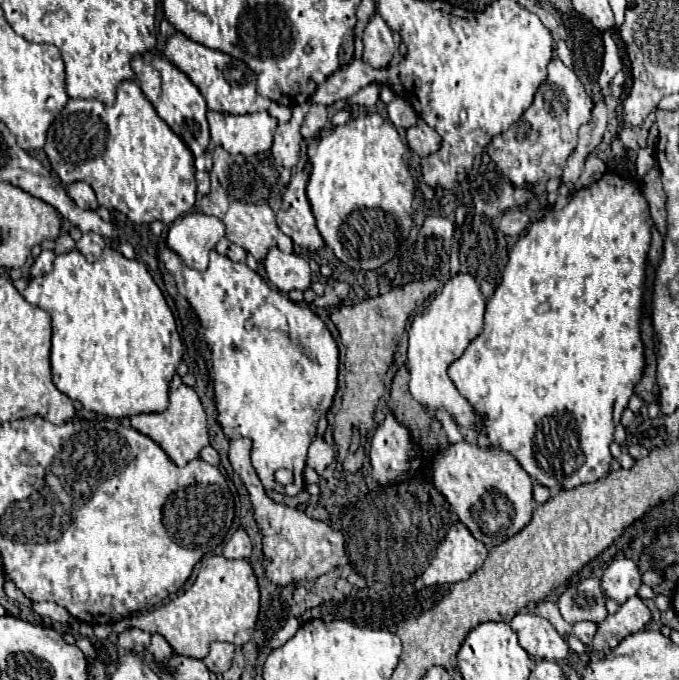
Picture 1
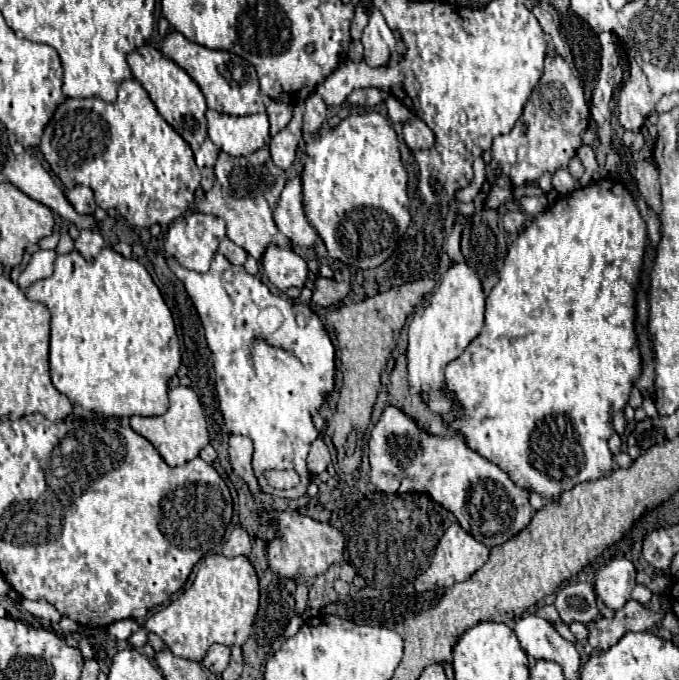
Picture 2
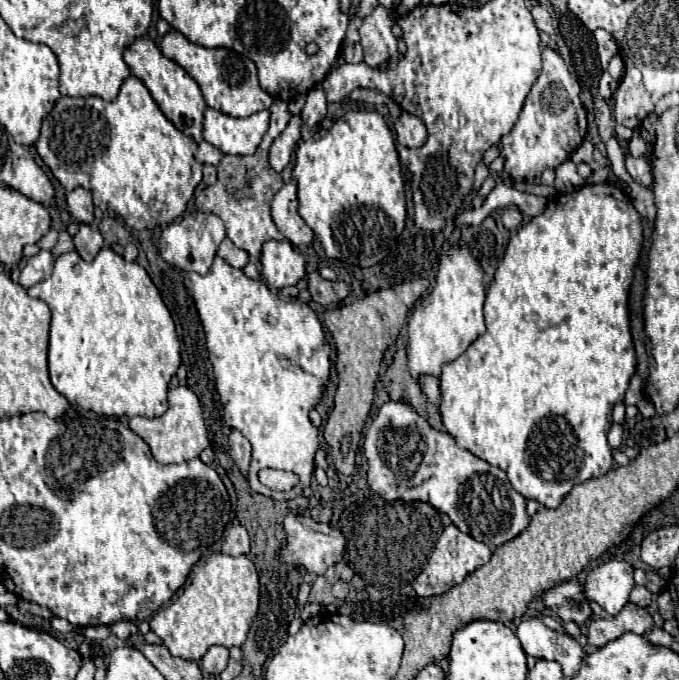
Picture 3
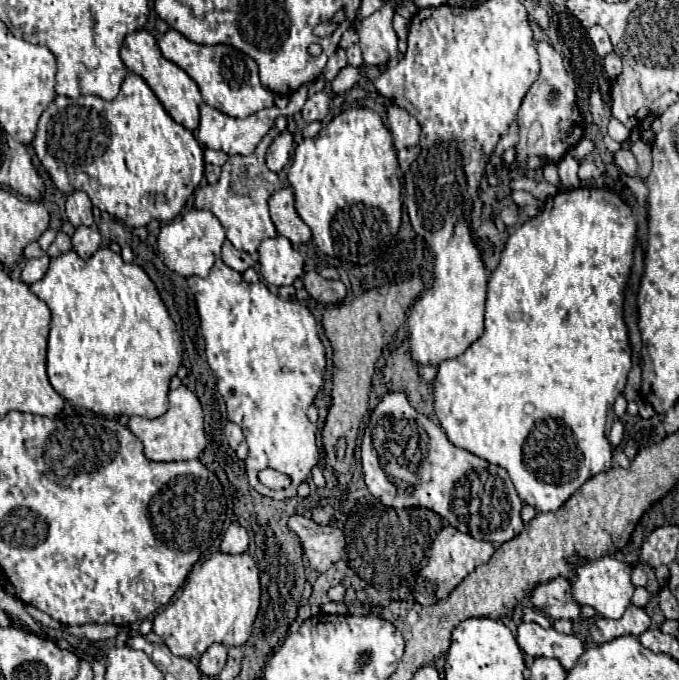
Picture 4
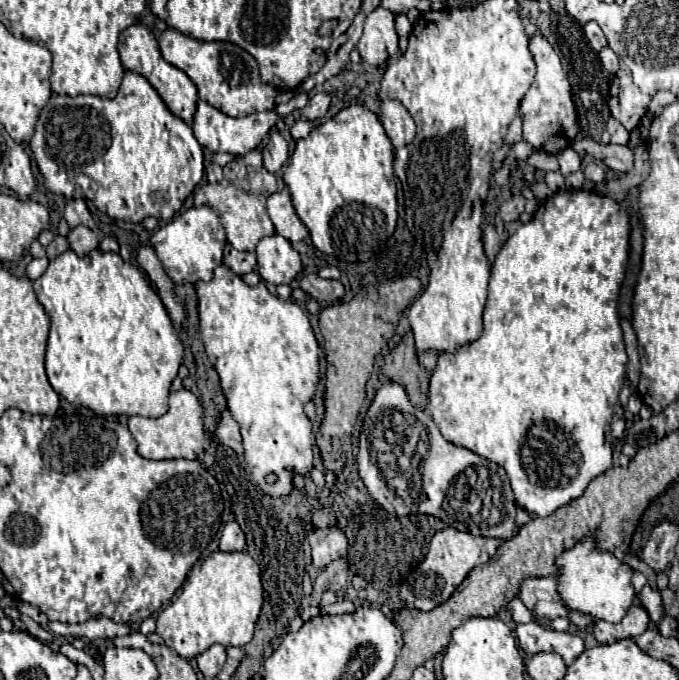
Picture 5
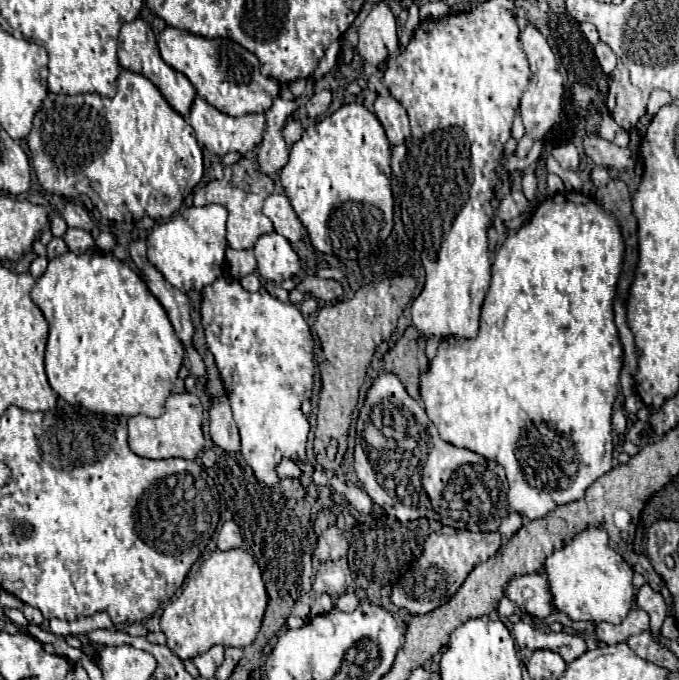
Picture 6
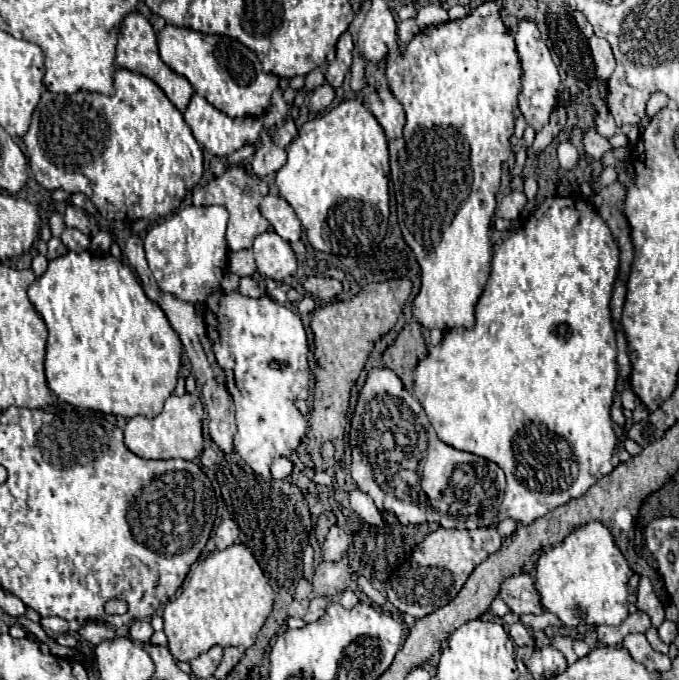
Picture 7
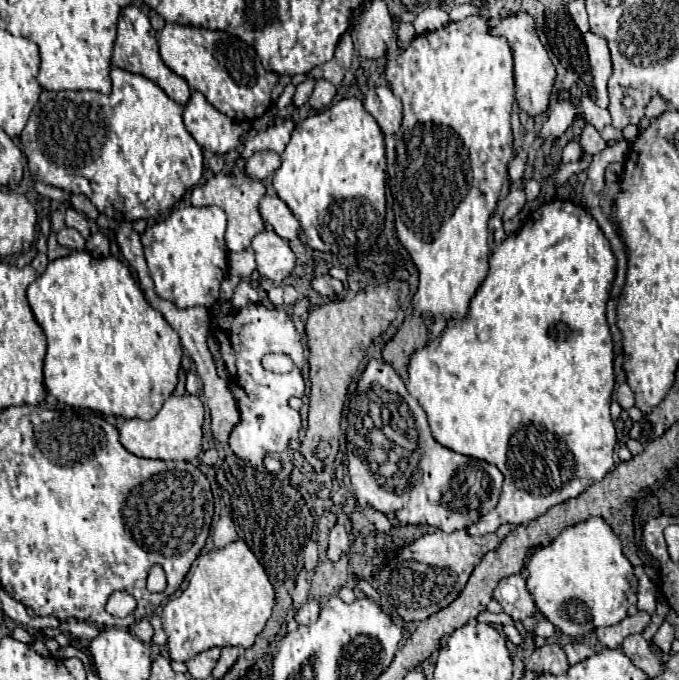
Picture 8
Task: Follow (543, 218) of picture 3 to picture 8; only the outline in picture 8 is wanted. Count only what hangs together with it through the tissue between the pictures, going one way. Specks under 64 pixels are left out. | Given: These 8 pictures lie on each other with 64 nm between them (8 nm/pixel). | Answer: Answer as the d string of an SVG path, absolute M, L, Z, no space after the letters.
M570 200L546 202L536 212L532 212L516 236L506 238L500 244L500 248L496 248L491 253L490 272L470 302L468 318L450 320L450 324L446 326L440 338L436 338L430 346L412 354L408 366L410 378L406 382L406 388L426 410L434 438L442 446L454 452L496 464L504 474L504 488L498 506L486 516L480 516L480 520L468 528L472 536L496 532L500 524L512 524L512 526L528 524L538 516L546 514L552 506L580 496L584 490L588 490L590 484L602 480L608 472L614 470L614 446L618 442L610 415L612 390L614 390L614 342L606 322L606 302L610 298L614 274L616 274L616 256L612 254L610 242L600 230L598 222L582 206L576 206Z

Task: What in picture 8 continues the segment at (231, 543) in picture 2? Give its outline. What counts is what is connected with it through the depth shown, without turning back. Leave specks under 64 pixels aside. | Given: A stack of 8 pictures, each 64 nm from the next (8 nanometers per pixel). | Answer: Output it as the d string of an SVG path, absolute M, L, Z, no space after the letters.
M220 518L216 528L214 528L214 534L212 534L212 540L218 548L224 548L226 544L234 542L238 538L236 534L236 528L234 528L234 522L230 518Z

